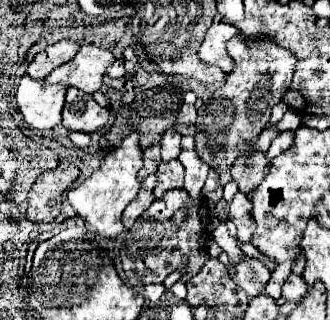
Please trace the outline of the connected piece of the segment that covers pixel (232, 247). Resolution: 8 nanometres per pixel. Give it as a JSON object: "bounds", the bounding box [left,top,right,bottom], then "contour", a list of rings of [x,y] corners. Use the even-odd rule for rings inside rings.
{"bounds":[211,223,243,261],"contour":[[[219,223],[211,235],[213,235],[213,241],[229,255],[229,261],[239,261],[243,257],[241,249],[237,247],[237,239],[229,235],[229,229],[225,223]]]}

